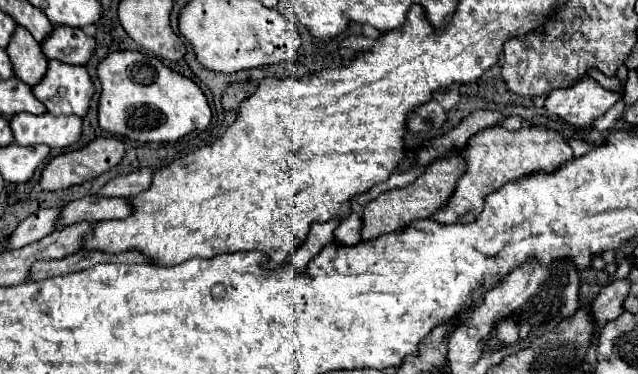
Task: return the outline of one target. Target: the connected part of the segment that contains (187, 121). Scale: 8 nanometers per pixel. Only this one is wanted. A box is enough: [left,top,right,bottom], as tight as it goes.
[98,52,212,142]

